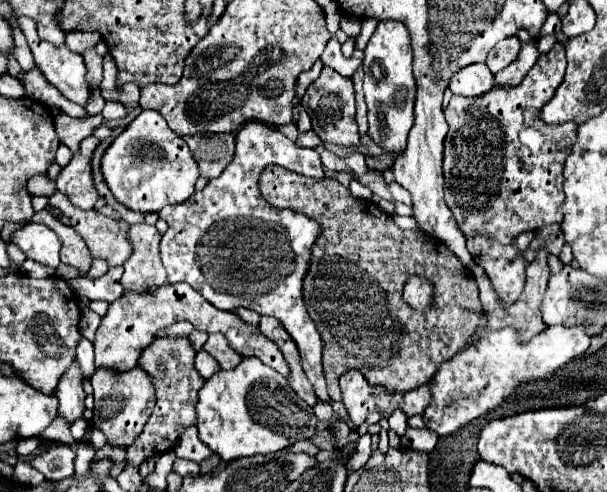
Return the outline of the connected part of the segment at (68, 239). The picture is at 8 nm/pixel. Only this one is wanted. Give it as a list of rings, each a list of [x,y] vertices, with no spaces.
[[[45,209],[39,211],[39,213],[35,213],[29,221],[31,223],[43,223],[49,229],[53,229],[59,235],[61,243],[63,243],[63,247],[61,247],[61,261],[67,263],[67,265],[71,265],[71,267],[75,267],[81,277],[85,277],[89,273],[91,253],[87,249],[85,241],[75,233],[75,229],[71,229],[69,225],[63,225],[57,217],[53,217]]]

